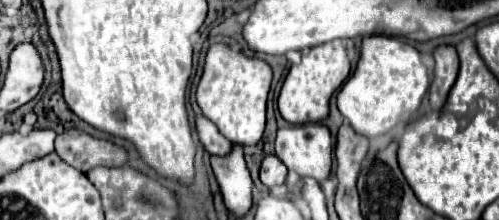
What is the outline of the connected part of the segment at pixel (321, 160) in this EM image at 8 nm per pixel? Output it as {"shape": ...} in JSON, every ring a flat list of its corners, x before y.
{"shape":[[321,122,279,128,277,130,277,140,275,140,275,154,285,162,285,166,289,170,295,170,301,178,303,176,311,176,311,178,321,182,321,180,325,180,331,174,331,166,333,166,331,132]]}

